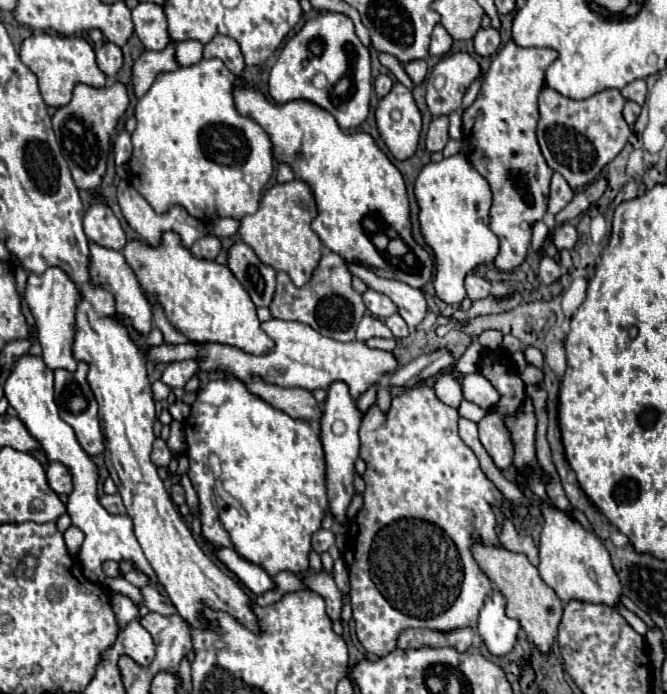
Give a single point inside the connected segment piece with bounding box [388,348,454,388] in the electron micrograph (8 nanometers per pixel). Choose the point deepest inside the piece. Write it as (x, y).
(431, 364)

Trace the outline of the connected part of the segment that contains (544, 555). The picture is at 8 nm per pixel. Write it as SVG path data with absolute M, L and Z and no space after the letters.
M548 504L542 506L544 528L540 532L540 564L538 572L542 580L558 594L562 602L584 600L592 604L614 604L620 600L620 580L610 564L610 554L602 546L596 534L590 534L582 524L570 518L562 510L554 510Z

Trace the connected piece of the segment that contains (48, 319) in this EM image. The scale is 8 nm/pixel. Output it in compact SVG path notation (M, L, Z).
M50 266L44 274L28 274L26 280L26 294L24 294L30 312L36 320L38 328L38 342L42 344L42 356L44 362L48 364L50 370L64 368L74 372L76 370L76 358L72 354L72 344L74 344L74 334L76 334L76 304L78 304L78 288L70 280L70 276L58 268Z

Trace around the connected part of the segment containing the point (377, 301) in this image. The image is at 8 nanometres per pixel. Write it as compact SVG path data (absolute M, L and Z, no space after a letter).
M368 288L368 290L362 294L362 298L364 298L366 308L368 308L372 314L376 314L378 318L388 318L388 316L392 316L392 314L396 312L396 304L394 304L388 296L384 296L384 294L376 292L376 290L370 290L370 288Z

